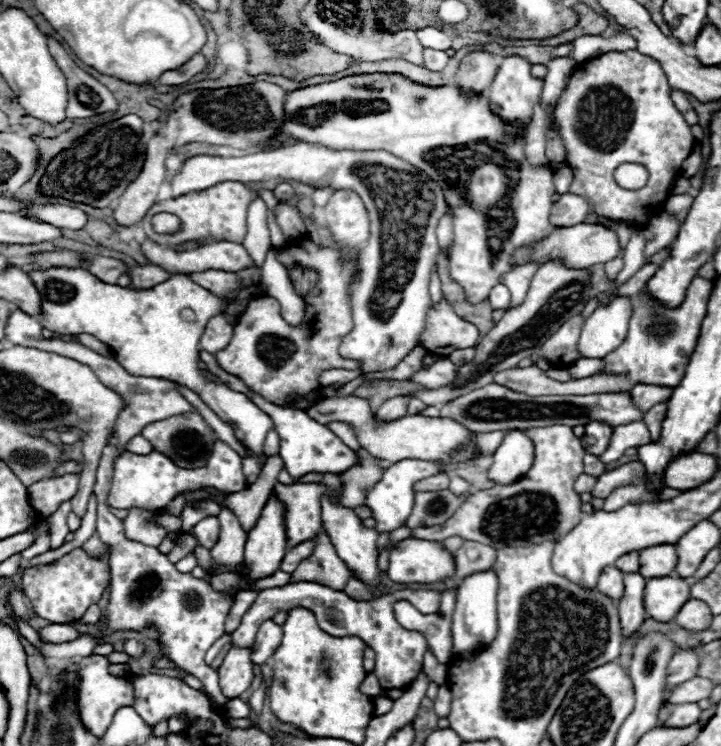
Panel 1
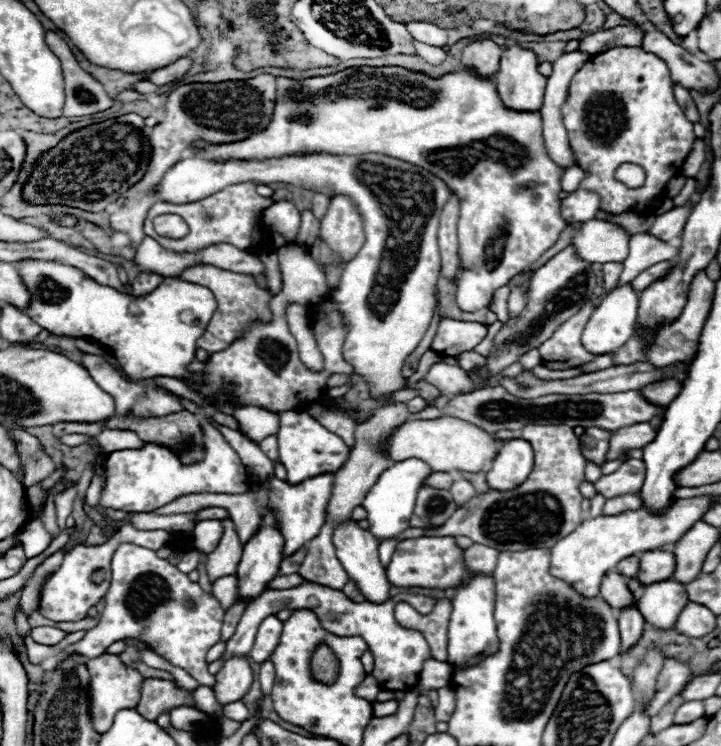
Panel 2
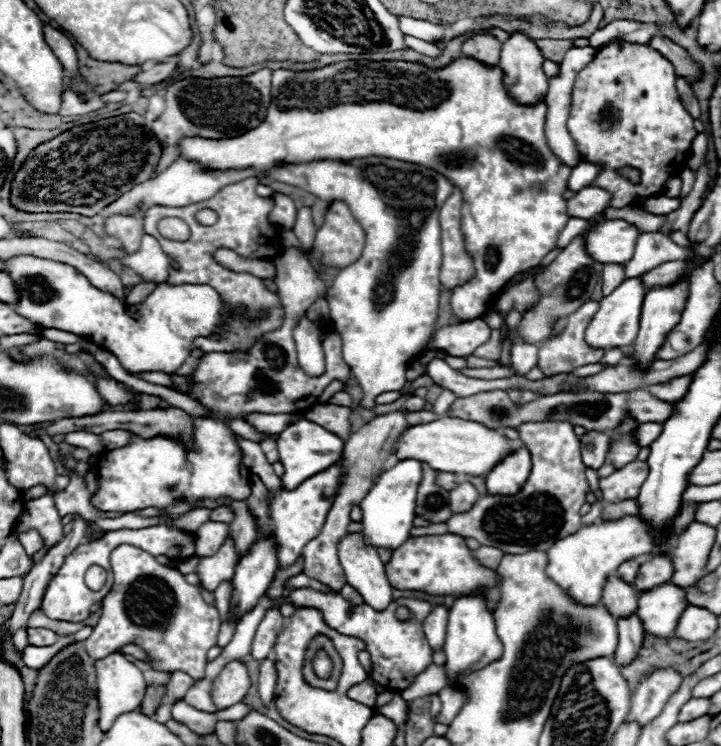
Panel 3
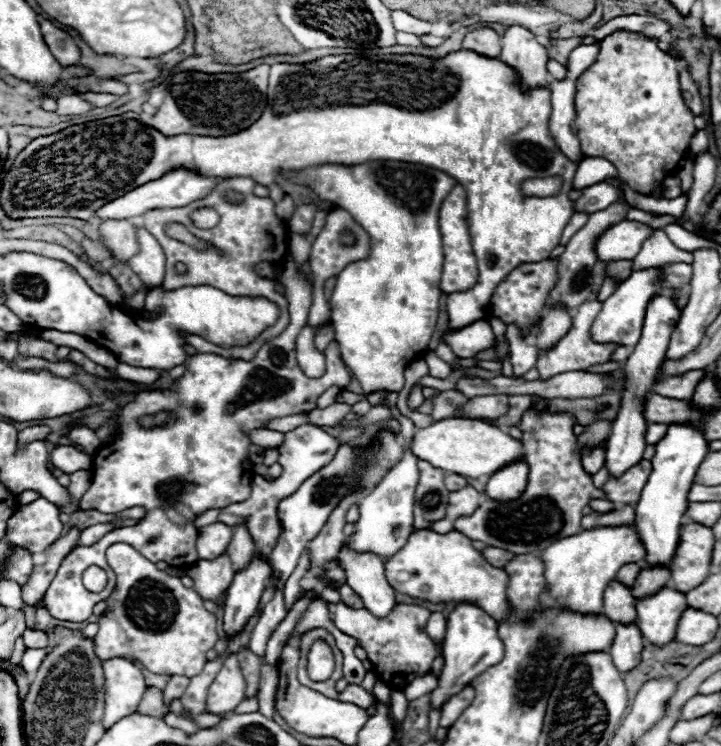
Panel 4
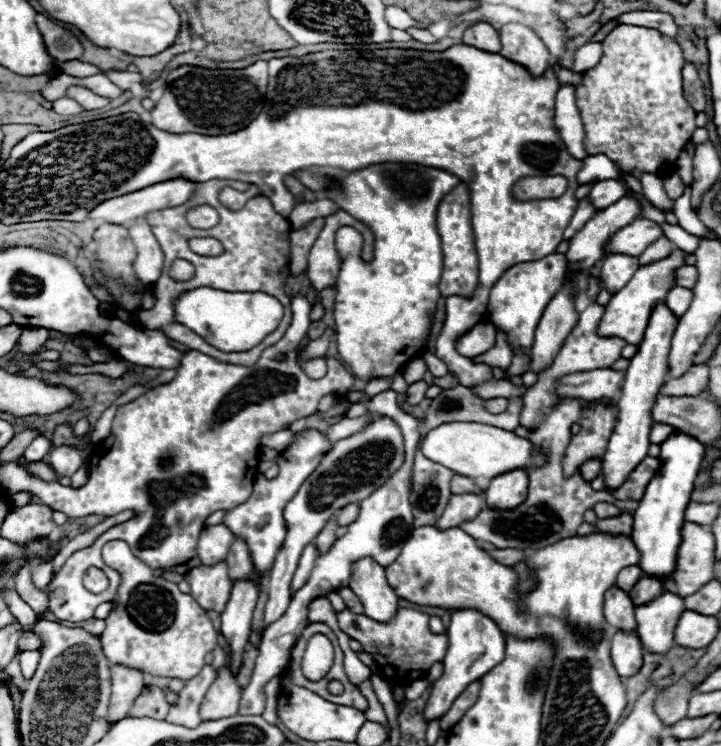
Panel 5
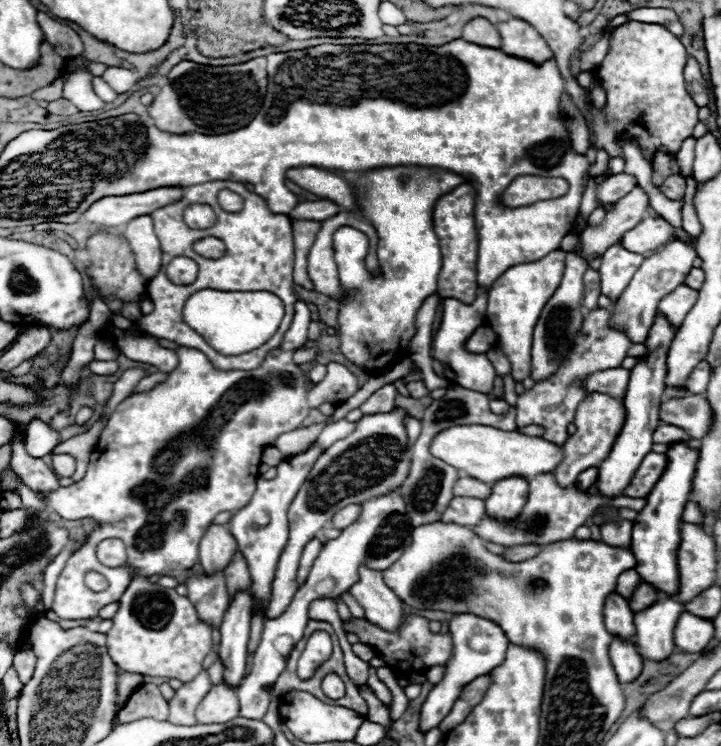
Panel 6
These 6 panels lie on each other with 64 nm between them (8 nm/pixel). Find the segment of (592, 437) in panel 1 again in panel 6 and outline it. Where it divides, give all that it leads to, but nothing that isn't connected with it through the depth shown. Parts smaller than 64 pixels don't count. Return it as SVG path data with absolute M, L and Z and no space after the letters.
M588 468L588 470L580 472L580 476L578 476L578 480L576 480L576 486L578 486L580 490L588 490L588 488L596 482L596 478L598 478L598 470L596 470L596 468Z

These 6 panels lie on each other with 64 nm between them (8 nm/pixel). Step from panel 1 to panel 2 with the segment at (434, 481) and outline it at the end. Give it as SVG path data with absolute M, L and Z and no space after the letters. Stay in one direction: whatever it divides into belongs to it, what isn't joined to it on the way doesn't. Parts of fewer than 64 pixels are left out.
M432 472L428 478L426 478L426 484L432 486L432 488L442 488L442 490L450 490L452 486L452 476L448 472Z

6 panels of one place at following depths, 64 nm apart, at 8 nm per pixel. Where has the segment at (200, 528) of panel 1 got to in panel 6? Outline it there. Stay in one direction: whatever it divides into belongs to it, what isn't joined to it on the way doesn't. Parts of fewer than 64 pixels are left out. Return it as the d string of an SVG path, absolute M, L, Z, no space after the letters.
M214 524L208 528L200 542L200 564L206 574L214 574L226 570L230 560L236 554L236 540L226 526Z

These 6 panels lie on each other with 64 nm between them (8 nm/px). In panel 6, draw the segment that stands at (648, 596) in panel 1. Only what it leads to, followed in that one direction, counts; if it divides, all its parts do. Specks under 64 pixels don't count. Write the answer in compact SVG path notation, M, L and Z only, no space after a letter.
M660 598L644 612L636 612L636 650L642 658L664 660L674 652L674 626L684 606L674 598Z

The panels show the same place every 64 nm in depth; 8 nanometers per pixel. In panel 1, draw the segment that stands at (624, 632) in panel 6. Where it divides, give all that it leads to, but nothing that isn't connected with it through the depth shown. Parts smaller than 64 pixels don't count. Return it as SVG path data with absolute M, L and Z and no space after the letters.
M604 568L602 576L600 576L600 584L598 590L606 596L610 596L614 602L620 600L620 596L624 596L624 574L618 568Z

